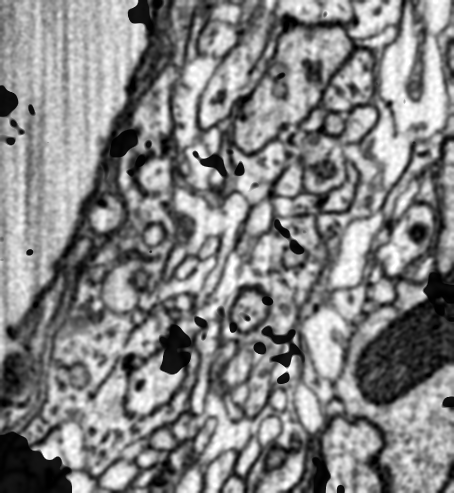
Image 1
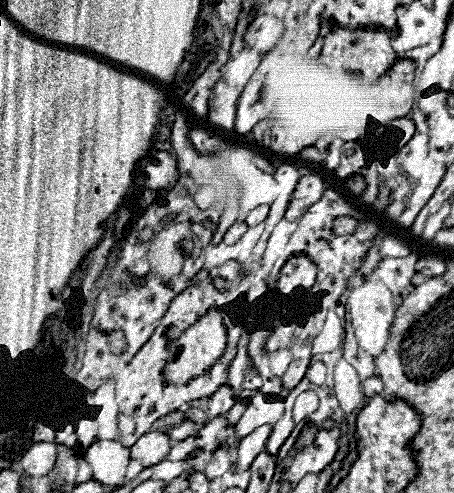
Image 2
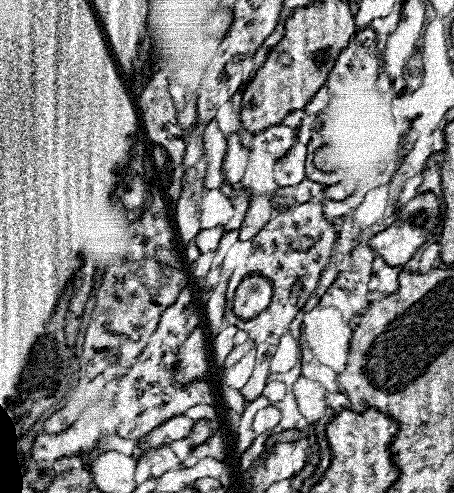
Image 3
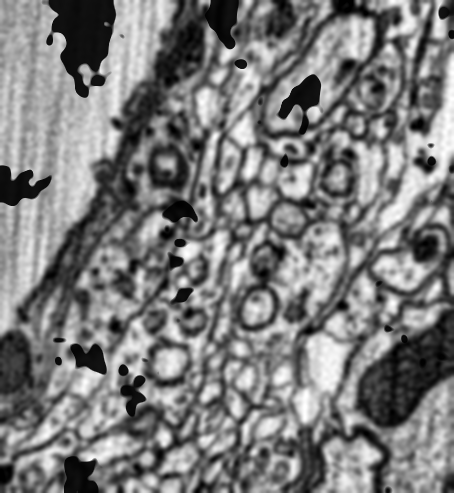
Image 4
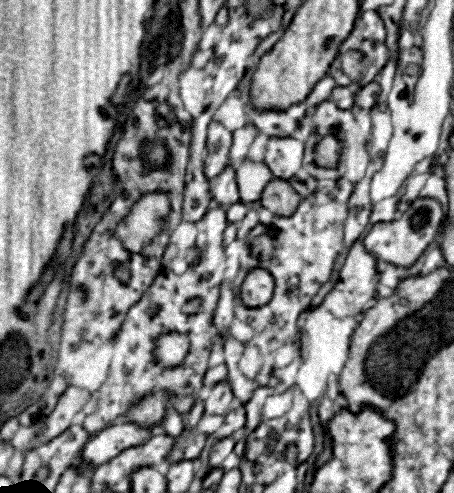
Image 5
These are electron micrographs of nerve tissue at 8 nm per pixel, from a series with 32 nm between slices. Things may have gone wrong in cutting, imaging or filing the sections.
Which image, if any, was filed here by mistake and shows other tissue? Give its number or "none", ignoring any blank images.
none

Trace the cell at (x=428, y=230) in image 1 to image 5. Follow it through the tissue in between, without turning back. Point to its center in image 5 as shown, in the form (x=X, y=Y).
(x=400, y=243)

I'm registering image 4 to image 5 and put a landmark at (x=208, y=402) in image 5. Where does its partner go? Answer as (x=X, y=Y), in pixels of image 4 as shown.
(x=202, y=418)

